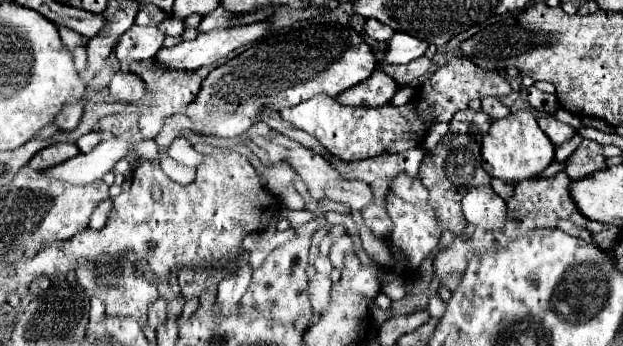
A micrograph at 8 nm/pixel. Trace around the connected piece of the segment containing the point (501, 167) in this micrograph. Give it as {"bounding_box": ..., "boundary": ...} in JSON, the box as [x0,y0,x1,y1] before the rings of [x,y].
{"bounding_box":[482,111,554,183],"boundary":[[[530,111],[510,113],[506,119],[492,121],[490,131],[482,139],[482,165],[490,177],[506,183],[520,183],[524,179],[538,177],[554,161],[554,145],[538,127],[536,117]]]}

